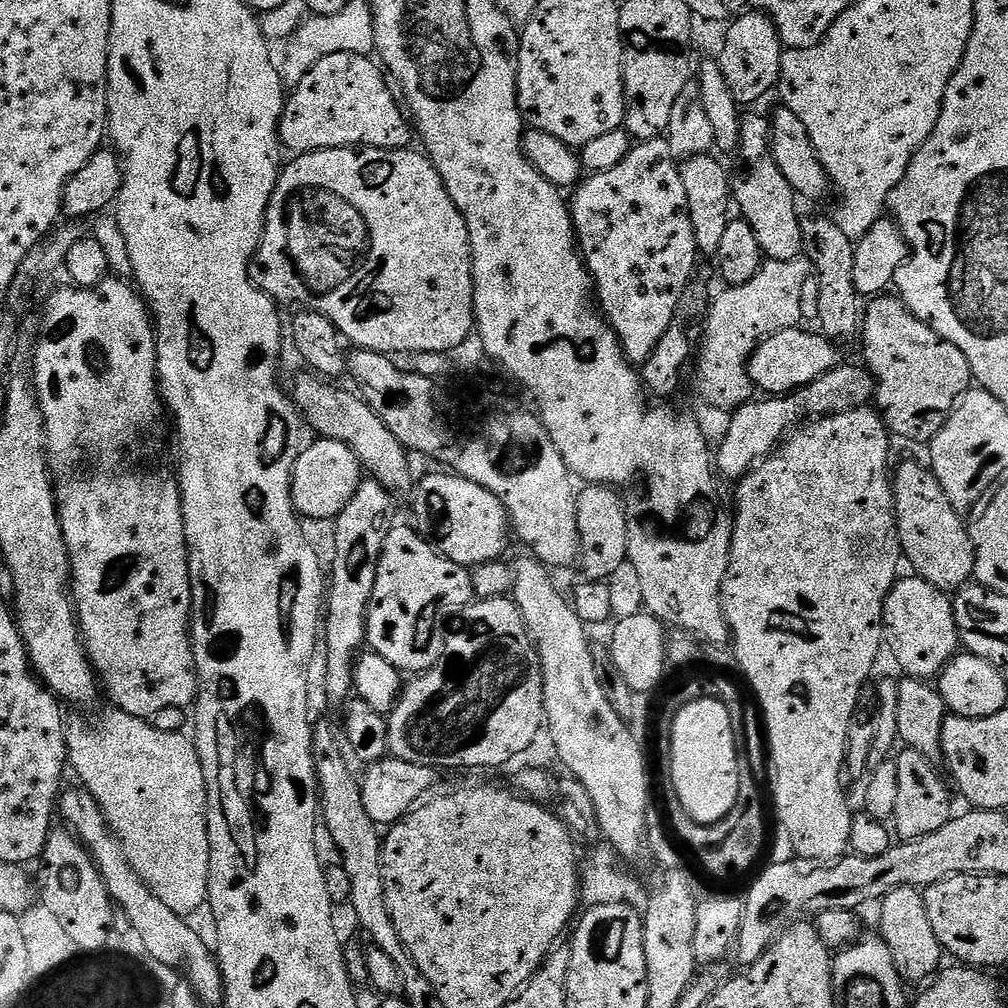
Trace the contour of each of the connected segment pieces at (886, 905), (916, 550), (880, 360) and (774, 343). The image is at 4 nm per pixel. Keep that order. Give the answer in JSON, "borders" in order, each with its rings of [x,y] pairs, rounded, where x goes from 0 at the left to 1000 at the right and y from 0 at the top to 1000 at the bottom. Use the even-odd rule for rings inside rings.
{"borders":[[[[888,881],[872,894],[871,901],[873,901],[871,927],[883,938],[883,946],[887,946],[887,958],[894,973],[901,978],[913,975],[916,977],[922,970],[928,969],[935,960],[935,955],[933,956],[935,941],[927,927],[927,919],[923,919],[923,911],[919,907],[916,884],[912,881]]],[[[901,456],[887,468],[887,503],[889,505],[889,530],[893,533],[893,547],[896,555],[905,559],[904,566],[923,577],[928,583],[951,585],[965,574],[970,554],[966,550],[964,529],[954,517],[953,509],[942,502],[935,482],[929,477],[929,471],[920,463]]],[[[885,292],[870,293],[868,297],[862,301],[866,302],[863,303],[862,306],[860,303],[860,305],[856,307],[855,333],[857,329],[857,357],[855,356],[855,361],[869,377],[867,405],[868,408],[873,410],[873,414],[877,416],[877,423],[881,426],[882,430],[884,430],[886,434],[894,433],[897,437],[917,437],[917,438],[923,438],[935,427],[935,423],[940,418],[941,411],[944,410],[944,406],[951,401],[956,390],[959,389],[961,385],[965,384],[964,364],[962,363],[962,359],[958,359],[958,351],[954,351],[954,347],[950,347],[950,343],[938,339],[938,335],[935,335],[925,324],[913,318],[894,298],[888,293],[883,293]]],[[[795,324],[778,326],[772,330],[768,330],[756,337],[750,344],[746,354],[743,356],[742,370],[749,384],[754,384],[760,388],[757,390],[763,392],[783,392],[784,390],[798,385],[806,378],[810,378],[815,373],[827,366],[830,362],[836,360],[837,353],[830,346],[832,345],[826,338],[823,338],[820,333],[813,329],[808,331],[796,327]]]]}

